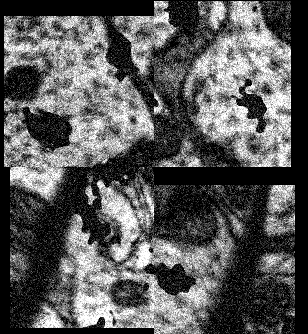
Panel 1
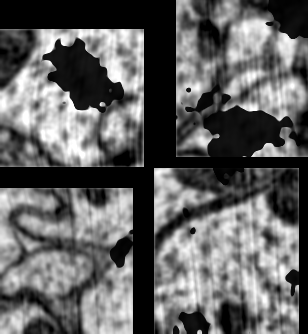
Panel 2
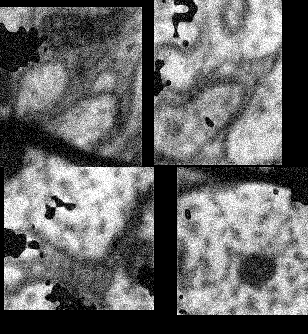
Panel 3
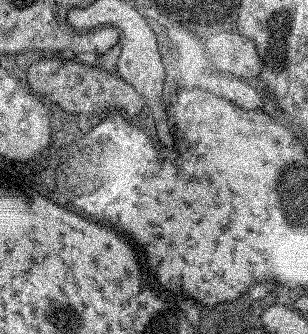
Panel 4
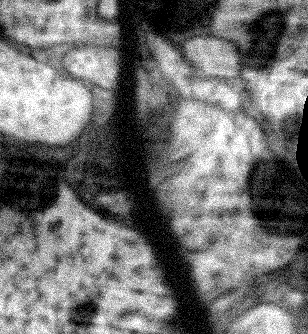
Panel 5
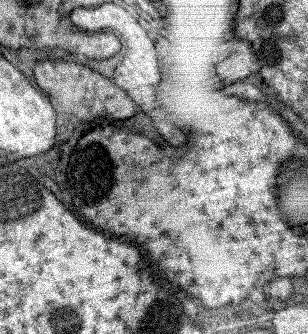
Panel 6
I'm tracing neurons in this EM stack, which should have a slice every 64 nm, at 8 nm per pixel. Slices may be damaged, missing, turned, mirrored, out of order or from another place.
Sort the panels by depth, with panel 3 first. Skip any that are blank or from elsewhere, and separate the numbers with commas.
3, 1, 6, 2, 4, 5

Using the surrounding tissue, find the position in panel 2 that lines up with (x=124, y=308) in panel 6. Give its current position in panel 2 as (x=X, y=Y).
(x=170, y=304)

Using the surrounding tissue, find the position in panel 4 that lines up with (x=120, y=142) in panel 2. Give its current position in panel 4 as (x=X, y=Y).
(x=173, y=275)

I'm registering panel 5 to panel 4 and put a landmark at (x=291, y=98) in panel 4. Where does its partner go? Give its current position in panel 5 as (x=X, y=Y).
(x=265, y=92)

